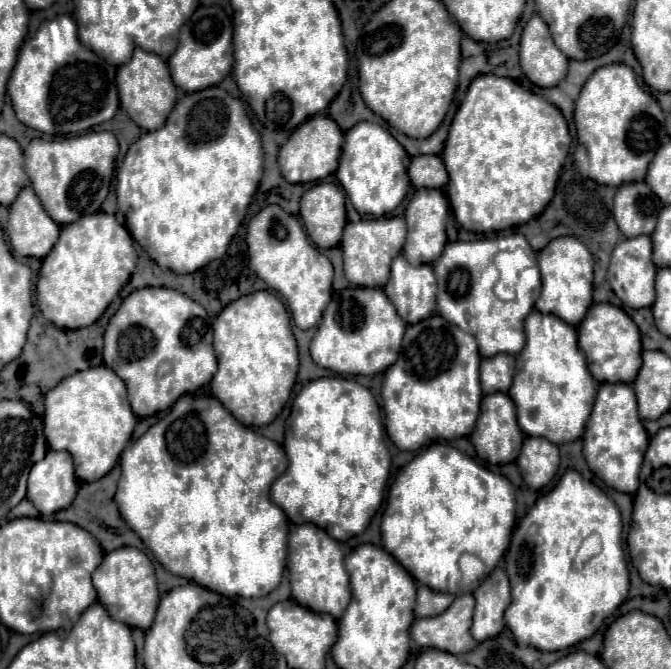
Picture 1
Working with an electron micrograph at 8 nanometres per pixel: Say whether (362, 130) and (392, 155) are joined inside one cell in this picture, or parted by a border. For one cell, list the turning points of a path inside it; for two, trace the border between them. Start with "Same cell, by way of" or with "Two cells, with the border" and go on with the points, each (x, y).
Same cell, by way of (375, 133)

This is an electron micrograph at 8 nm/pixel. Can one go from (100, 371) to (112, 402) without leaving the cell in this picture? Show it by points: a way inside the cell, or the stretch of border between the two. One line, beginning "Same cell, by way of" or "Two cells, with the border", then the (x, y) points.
Same cell, by way of (105, 387)

